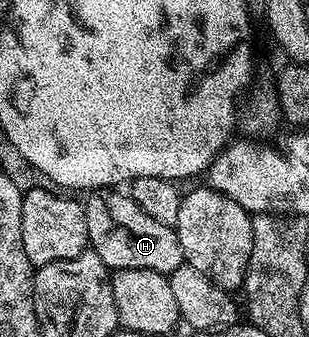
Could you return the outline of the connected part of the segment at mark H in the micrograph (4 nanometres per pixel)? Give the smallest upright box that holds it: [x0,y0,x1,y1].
[84,189,183,276]

